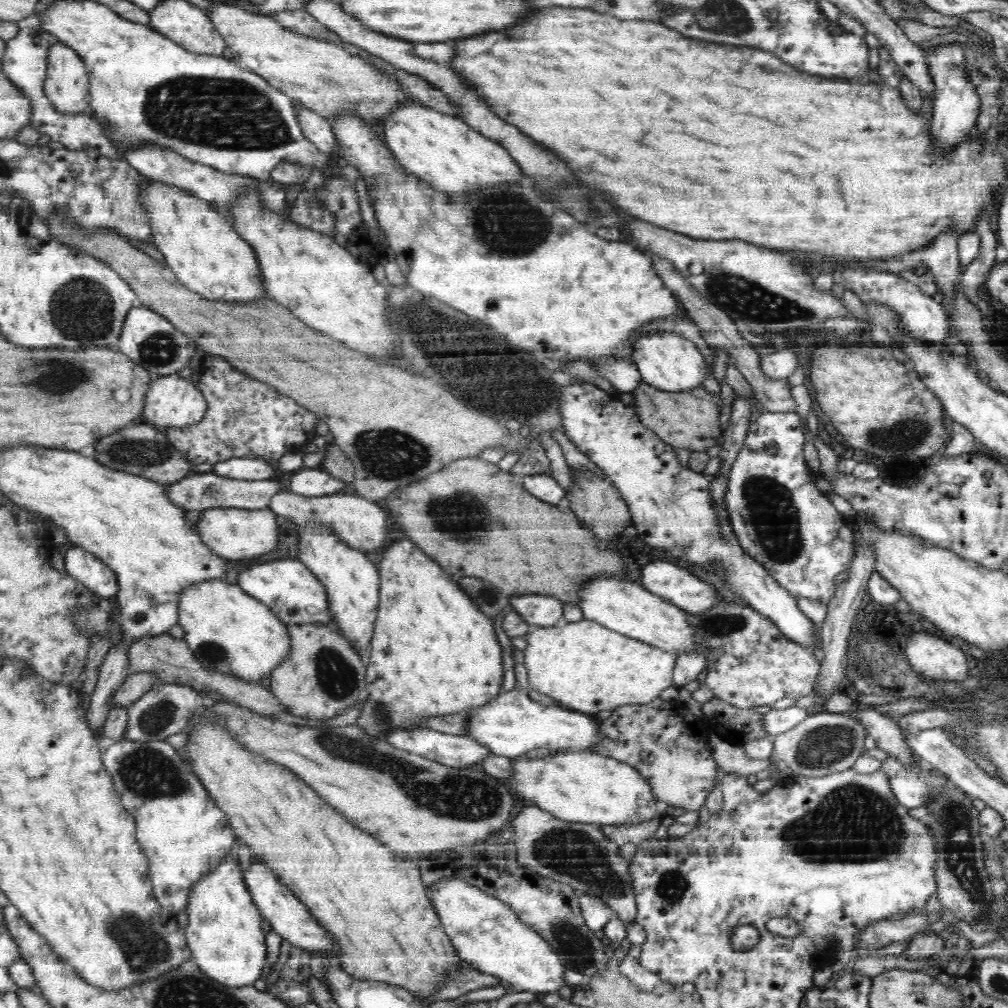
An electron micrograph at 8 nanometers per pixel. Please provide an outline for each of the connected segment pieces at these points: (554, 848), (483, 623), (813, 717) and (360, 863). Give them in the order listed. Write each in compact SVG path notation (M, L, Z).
M527 804L513 821L517 861L540 876L572 886L578 893L602 898L620 920L635 922L637 904L630 875L631 862L600 828L594 823L562 821L536 805Z
M398 537L391 545L388 545L380 555L379 561L376 562L379 567L379 607L374 626L373 637L370 644L370 653L367 659L367 690L368 697L366 704L356 726L365 731L365 734L372 737L384 738L392 732L392 730L418 730L426 728L427 722L431 718L451 717L452 714L464 714L468 710L479 709L482 705L490 704L503 691L503 678L506 675L503 669L503 647L498 642L493 625L495 620L478 610L476 604L470 602L468 594L464 594L464 590L450 580L444 570L432 562L420 548L416 548L406 537Z
M824 709L812 712L806 720L800 722L788 733L775 737L775 753L772 761L788 767L792 775L806 778L843 772L852 769L865 750L864 739L868 736L862 722L852 716L851 711L843 714L832 714Z
M206 722L198 730L194 730L194 734L190 738L190 746L186 748L186 756L192 762L196 776L203 782L219 809L228 818L232 831L238 836L239 840L249 846L254 862L262 863L272 870L280 879L280 882L289 887L293 895L300 899L300 902L305 903L308 912L316 918L315 921L326 927L331 936L334 936L335 946L339 946L341 949L338 958L336 958L337 964L342 966L342 971L351 976L353 980L378 980L378 982L386 982L386 984L392 986L405 988L417 998L428 998L436 992L436 988L446 980L446 976L450 975L451 971L458 969L462 964L466 964L456 954L450 937L441 925L437 912L427 895L427 888L423 883L420 867L418 867L415 859L395 854L391 848L380 842L378 838L360 830L358 827L354 827L352 823L348 822L348 819L344 819L343 814L335 810L335 807L330 808L330 805L324 802L320 795L312 790L311 786L308 788L307 783L296 776L288 767L270 763L264 757L258 757L256 753L252 753L244 745L240 745L240 742L230 738L228 731L224 729L224 723L212 725L210 722Z

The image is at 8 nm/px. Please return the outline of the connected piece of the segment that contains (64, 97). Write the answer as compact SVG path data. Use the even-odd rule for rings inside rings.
M58 41L48 49L44 90L56 112L64 113L64 116L76 116L76 114L90 111L91 92L84 61L76 54L76 51L63 42Z

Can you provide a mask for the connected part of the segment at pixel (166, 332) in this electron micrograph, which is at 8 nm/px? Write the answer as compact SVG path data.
M132 307L124 320L118 350L143 366L152 377L170 375L186 368L196 354L197 346L187 334L180 332L167 318L150 307Z

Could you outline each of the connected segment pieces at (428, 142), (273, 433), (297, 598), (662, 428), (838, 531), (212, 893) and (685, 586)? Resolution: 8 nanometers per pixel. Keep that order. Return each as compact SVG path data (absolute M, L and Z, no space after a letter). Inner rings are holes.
M422 103L397 106L392 114L385 116L378 129L383 130L383 141L406 172L430 183L437 191L466 194L494 185L526 183L519 163L500 143L476 132L460 118Z
M206 353L201 366L200 378L207 400L204 416L194 426L170 426L164 430L174 448L192 465L214 464L229 458L278 460L312 443L317 434L318 418L295 399L240 372L224 357Z
M286 558L247 566L237 576L237 584L250 596L263 602L286 625L332 623L327 590L320 579L299 559Z
M640 381L633 390L633 409L639 421L654 431L664 442L691 451L712 452L718 447L718 438L723 434L719 425L722 401L720 395L706 391L702 386L683 392L669 393L657 389L647 382Z
M770 412L755 416L752 424L749 426L748 441L740 449L740 452L736 455L734 464L731 466L731 472L728 475L728 492L726 493L726 507L727 515L730 518L732 530L739 539L740 546L747 554L750 554L752 558L756 559L768 572L776 579L776 582L783 586L790 594L793 594L797 598L809 598L810 600L817 600L828 604L836 592L836 576L840 572L848 571L850 564L852 564L852 558L854 558L854 544L853 544L853 529L852 523L845 519L834 508L830 500L828 500L827 494L823 494L815 487L814 483L810 480L813 473L806 467L806 460L802 453L802 446L804 444L804 433L802 427L800 427L800 417L797 412Z
M230 854L225 855L213 871L210 870L208 874L202 875L197 882L192 884L186 909L188 925L184 929L184 934L193 956L192 960L196 962L204 975L226 986L236 987L253 986L256 980L260 980L264 966L266 966L266 956L268 956L265 934L262 931L263 916L253 902L251 891L247 889L243 879L242 867L234 861L234 857Z
M650 562L640 570L640 584L652 594L674 603L688 613L703 613L718 605L716 590L672 562Z

